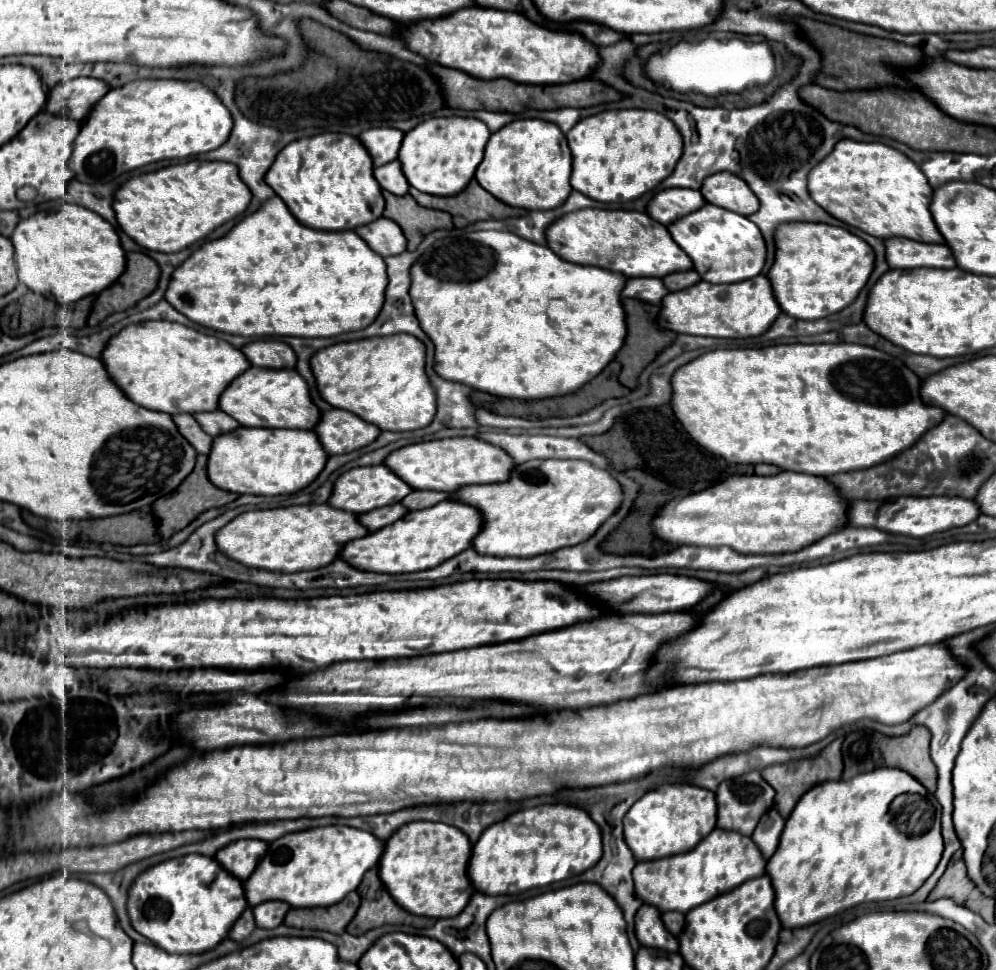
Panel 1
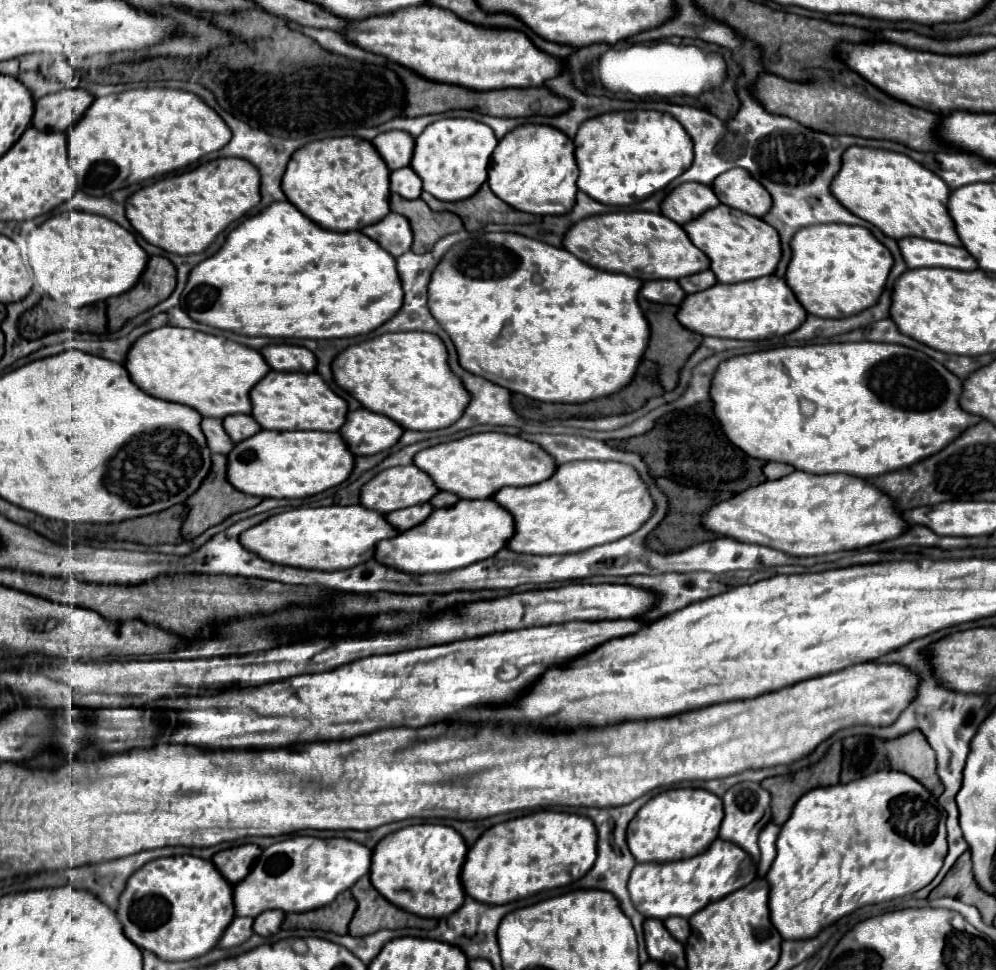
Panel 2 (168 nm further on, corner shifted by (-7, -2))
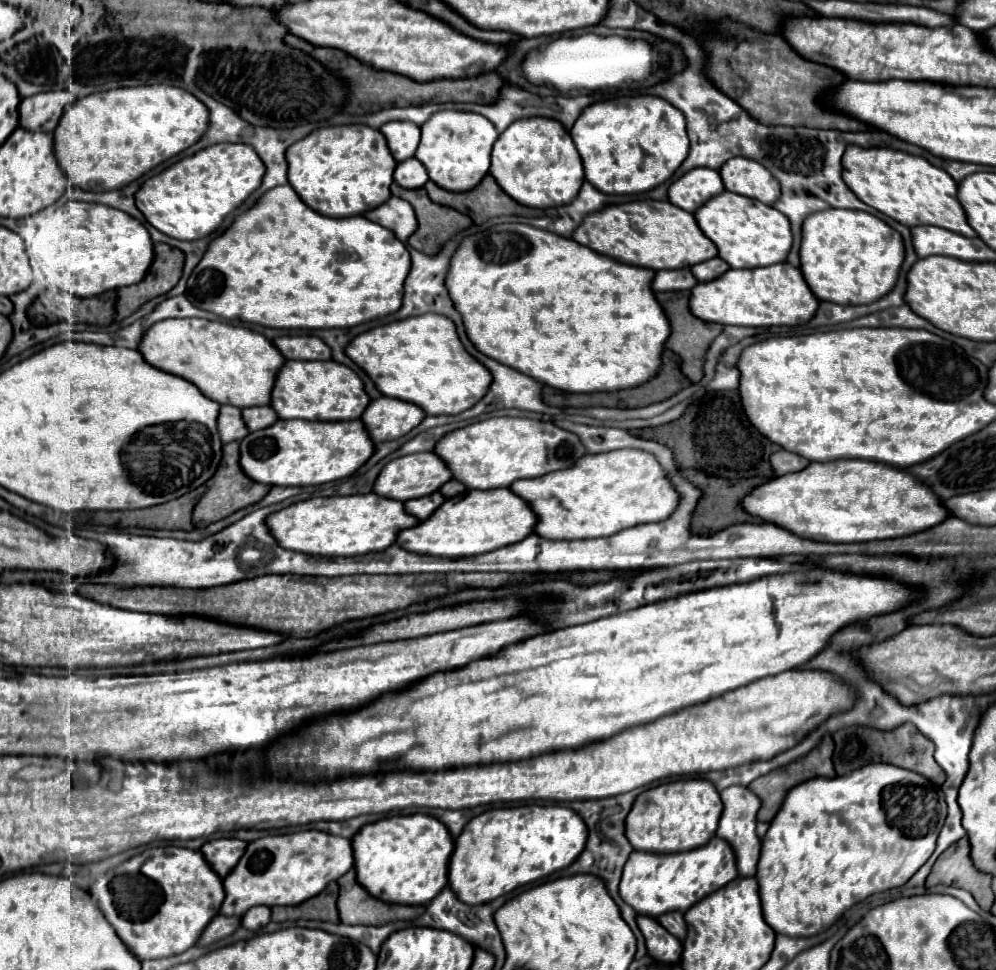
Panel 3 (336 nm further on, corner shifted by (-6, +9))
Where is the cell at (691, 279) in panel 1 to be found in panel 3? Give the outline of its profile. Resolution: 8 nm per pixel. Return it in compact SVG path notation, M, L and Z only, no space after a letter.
M714 257L710 261L704 261L704 263L698 263L694 267L690 267L692 275L698 279L698 281L712 281L716 277L720 277L724 271L728 271L730 267L720 259L720 257Z

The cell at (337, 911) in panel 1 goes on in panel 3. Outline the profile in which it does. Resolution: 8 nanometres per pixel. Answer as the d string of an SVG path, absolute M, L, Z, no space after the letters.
M330 883L318 897L304 901L302 905L294 907L274 907L272 919L274 921L296 921L296 919L320 919L338 923L338 885Z

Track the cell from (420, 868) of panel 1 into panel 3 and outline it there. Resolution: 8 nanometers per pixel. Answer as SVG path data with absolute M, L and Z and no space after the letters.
M396 815L364 825L352 839L354 869L370 895L400 905L428 905L448 885L448 861L454 839L432 815Z

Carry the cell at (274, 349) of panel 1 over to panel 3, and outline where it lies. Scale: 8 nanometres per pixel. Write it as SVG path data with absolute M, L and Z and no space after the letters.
M314 335L278 337L272 343L286 359L318 359L318 361L330 359L330 347Z

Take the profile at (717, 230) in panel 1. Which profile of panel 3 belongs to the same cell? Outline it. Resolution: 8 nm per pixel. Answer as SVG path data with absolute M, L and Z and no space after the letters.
M730 191L720 193L706 201L694 213L702 233L716 245L718 257L722 257L732 269L750 269L782 263L792 247L792 231L788 219L774 207L742 197Z

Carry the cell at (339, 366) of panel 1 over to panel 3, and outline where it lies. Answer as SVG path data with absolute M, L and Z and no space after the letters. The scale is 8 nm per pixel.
M434 313L360 333L348 343L346 355L374 381L382 395L414 403L426 415L458 415L478 403L490 385L490 371L466 353L454 323Z

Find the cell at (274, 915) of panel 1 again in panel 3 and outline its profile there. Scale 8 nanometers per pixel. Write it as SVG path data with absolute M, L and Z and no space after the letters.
M258 905L254 909L248 909L242 917L242 927L250 929L250 931L260 931L264 929L268 923L270 923L270 917L272 917L272 911L270 907L264 907L264 905Z

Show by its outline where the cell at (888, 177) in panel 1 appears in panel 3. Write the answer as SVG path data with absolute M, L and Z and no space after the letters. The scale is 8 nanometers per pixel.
M848 145L842 167L844 183L852 189L852 193L866 205L896 219L898 223L906 227L936 225L964 237L976 237L976 231L968 225L966 213L956 197L958 183L944 169L930 165L924 157L886 147L864 149L860 145Z

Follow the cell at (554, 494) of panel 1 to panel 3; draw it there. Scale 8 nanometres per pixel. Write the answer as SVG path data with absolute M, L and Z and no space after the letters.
M618 449L610 453L598 453L598 455L586 453L576 461L574 467L552 471L536 479L518 479L510 485L510 491L522 497L532 507L534 515L538 517L538 523L534 525L534 533L546 539L610 537L622 529L628 529L640 523L664 521L678 505L678 493L676 489L672 489L656 457L636 449Z

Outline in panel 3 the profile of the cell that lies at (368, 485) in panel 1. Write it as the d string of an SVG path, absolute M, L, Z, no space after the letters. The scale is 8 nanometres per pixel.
M414 453L414 455L396 457L390 463L386 463L386 467L382 469L382 473L374 483L374 493L396 501L408 501L408 499L424 497L438 491L450 479L452 479L452 473L442 463L440 457L434 457L434 453Z

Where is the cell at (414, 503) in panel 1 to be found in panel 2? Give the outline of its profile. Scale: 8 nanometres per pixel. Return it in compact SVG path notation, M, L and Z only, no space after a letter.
M439 492L435 498L431 498L431 504L433 504L433 508L449 508L449 506L453 506L457 500L459 500L459 498L457 498L455 494L451 494L451 492Z

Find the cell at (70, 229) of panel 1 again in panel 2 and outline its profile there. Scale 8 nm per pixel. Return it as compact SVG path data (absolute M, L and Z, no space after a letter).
M75 210L51 216L41 226L37 226L27 236L27 252L25 252L25 264L33 274L35 288L57 302L67 302L71 308L83 308L97 300L107 300L111 296L129 292L143 274L147 258L149 258L147 252L137 244L135 236L129 230L125 230L123 226L105 216Z

